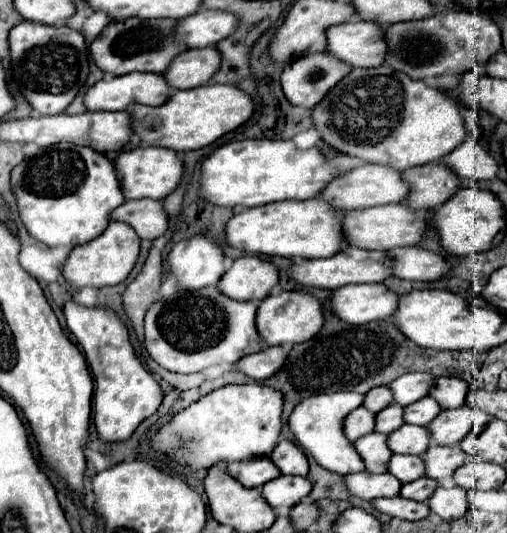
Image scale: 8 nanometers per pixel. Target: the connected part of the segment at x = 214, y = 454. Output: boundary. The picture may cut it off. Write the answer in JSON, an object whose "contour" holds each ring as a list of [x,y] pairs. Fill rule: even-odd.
{"contour":[[[258,383],[226,385],[176,413],[150,437],[150,447],[192,469],[210,469],[218,461],[268,457],[280,435],[280,415],[282,395],[276,389]]]}

